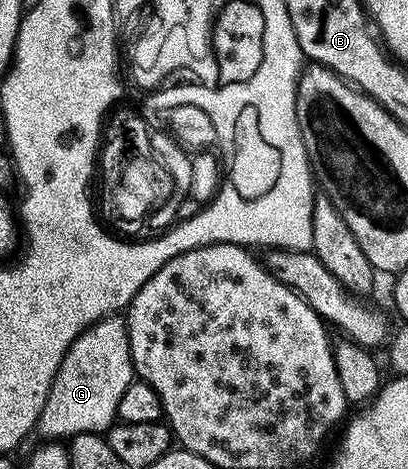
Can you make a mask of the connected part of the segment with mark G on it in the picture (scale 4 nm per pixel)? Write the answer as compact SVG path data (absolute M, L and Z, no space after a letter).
M111 314L105 319L99 320L98 323L93 323L67 349L67 353L55 373L53 383L49 387L47 401L43 401L43 409L37 418L36 434L41 434L41 439L45 441L68 441L73 436L83 433L100 435L108 432L117 419L119 397L123 397L127 385L131 385L134 378L129 331L125 327L124 318Z

